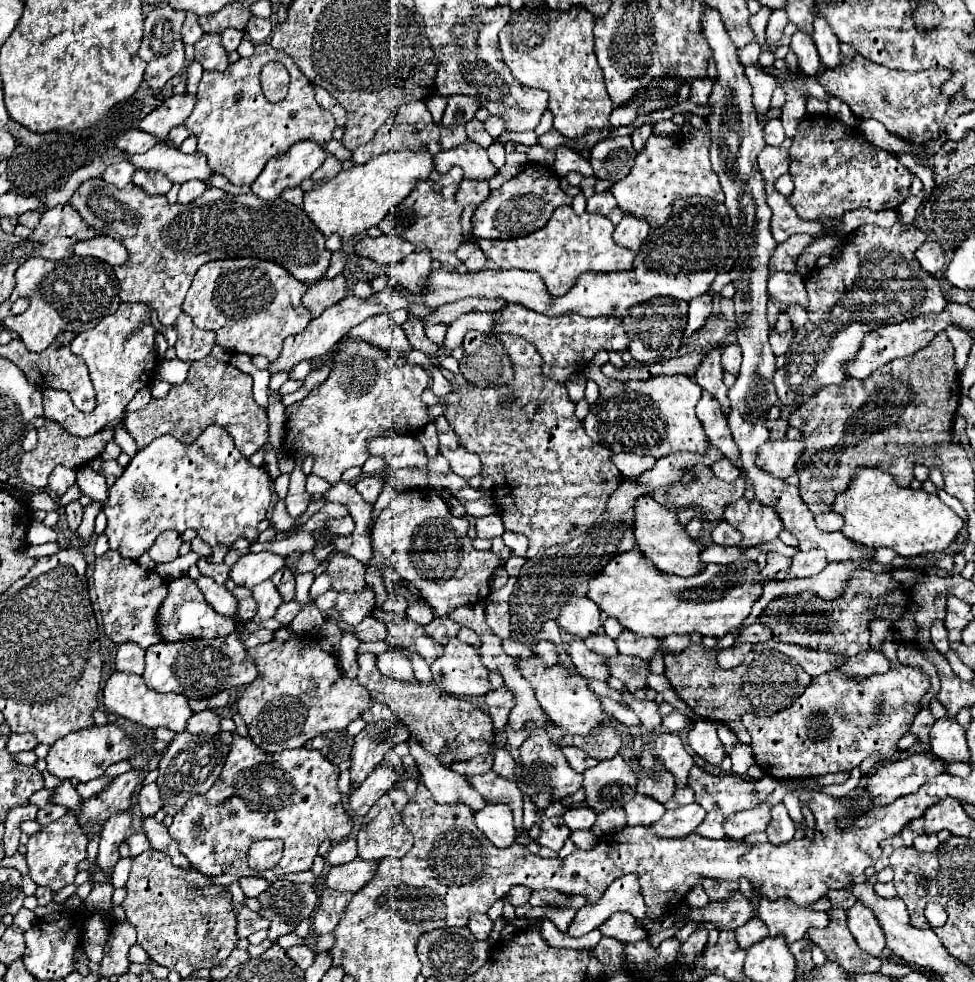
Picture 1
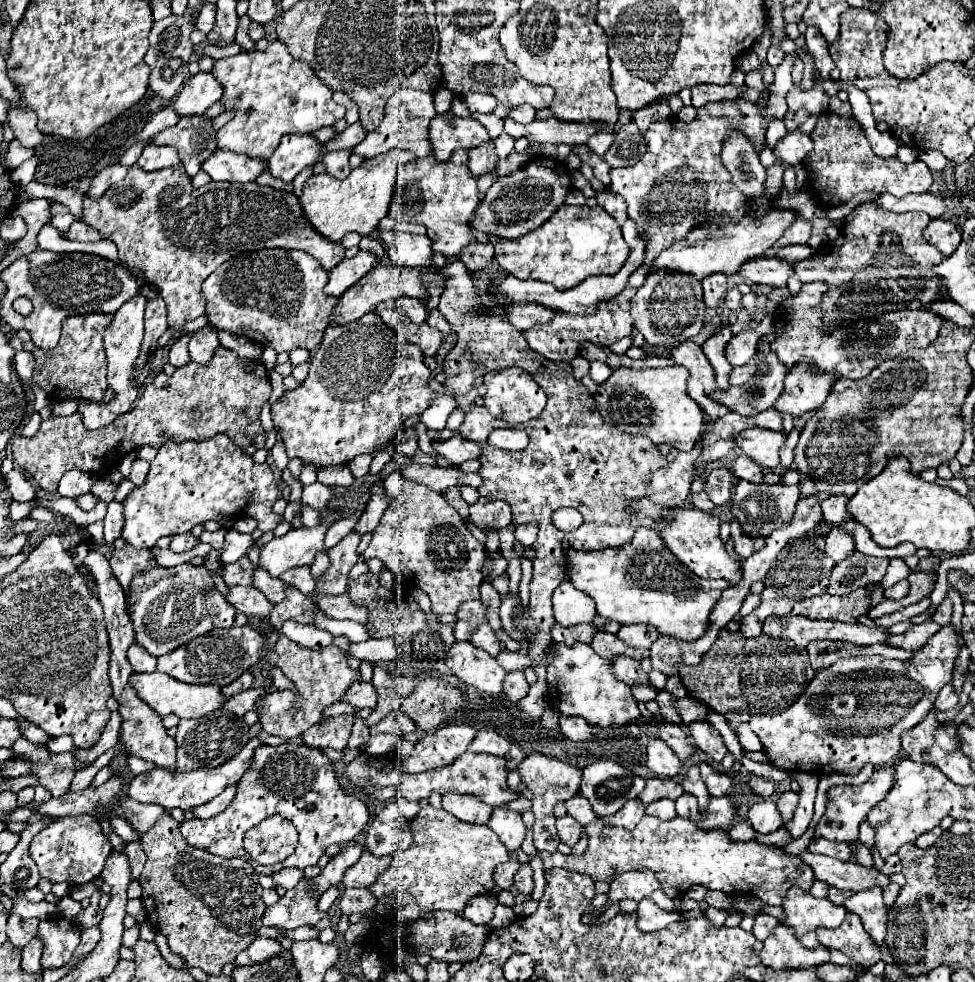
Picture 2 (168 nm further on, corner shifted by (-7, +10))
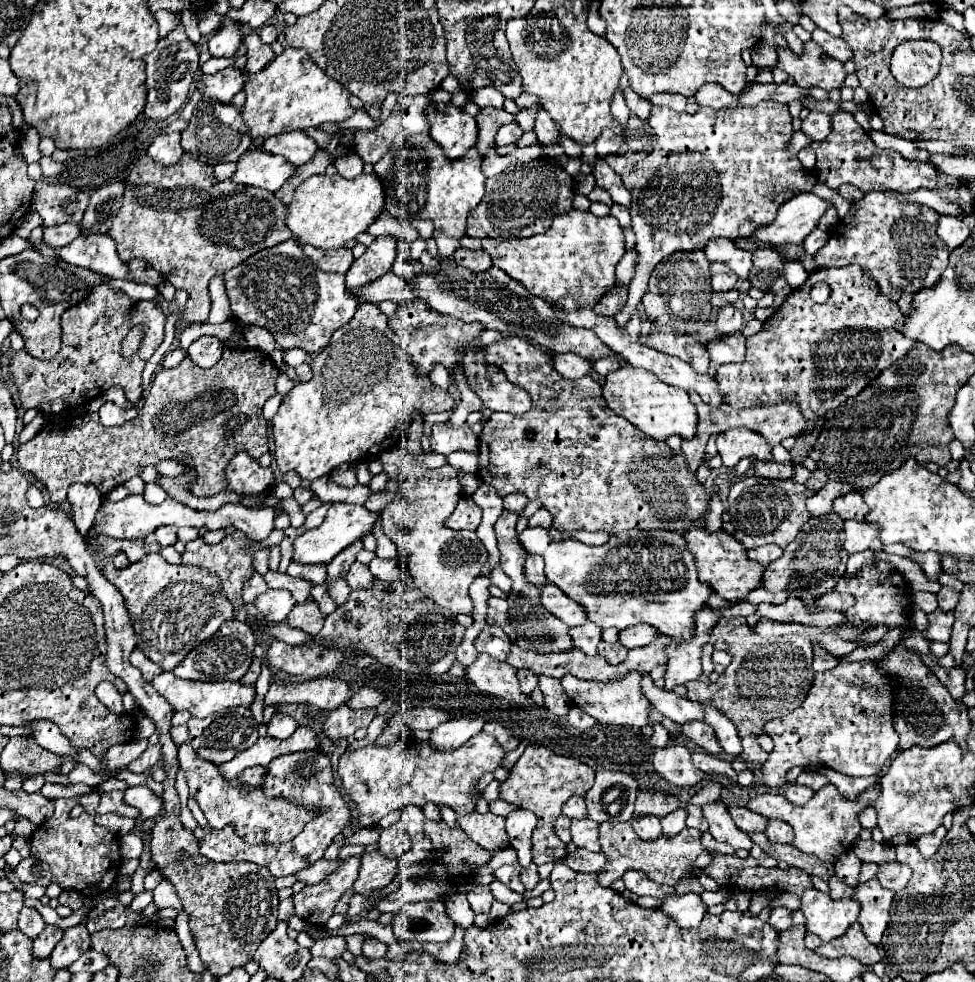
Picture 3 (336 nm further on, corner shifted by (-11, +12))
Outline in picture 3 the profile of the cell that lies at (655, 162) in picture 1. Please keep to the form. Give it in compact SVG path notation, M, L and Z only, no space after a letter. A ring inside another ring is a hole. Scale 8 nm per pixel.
M763 101L755 107L735 107L735 109L711 109L699 107L697 113L677 113L667 107L653 107L649 119L655 131L655 149L637 163L625 161L619 155L607 157L611 169L623 179L623 185L633 195L631 199L631 227L637 235L635 249L639 253L639 263L635 267L635 277L629 285L629 295L621 311L613 317L621 331L627 329L631 315L637 311L641 297L647 291L647 281L653 267L677 253L677 251L699 251L705 249L707 241L713 237L739 239L749 237L755 227L765 225L775 219L775 213L783 201L791 199L795 193L811 191L815 177L799 163L797 157L785 153L785 145L793 135L791 113L785 103Z

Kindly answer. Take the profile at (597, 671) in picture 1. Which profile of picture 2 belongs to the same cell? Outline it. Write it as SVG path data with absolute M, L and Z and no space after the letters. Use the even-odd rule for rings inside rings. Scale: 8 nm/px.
M617 657L613 663L613 673L617 679L621 679L627 685L653 685L647 677L647 673L641 669L641 663L629 657Z

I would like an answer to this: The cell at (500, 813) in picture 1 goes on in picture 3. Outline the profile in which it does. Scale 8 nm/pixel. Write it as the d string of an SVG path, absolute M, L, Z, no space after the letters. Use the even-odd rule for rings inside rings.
M517 809L509 813L505 819L507 835L513 849L519 855L521 867L527 867L531 863L531 833L533 833L535 823L537 823L537 817L525 809Z

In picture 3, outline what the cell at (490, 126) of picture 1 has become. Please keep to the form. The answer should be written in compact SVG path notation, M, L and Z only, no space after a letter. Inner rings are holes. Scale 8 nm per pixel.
M539 109L537 111L537 119L535 119L535 127L533 127L537 139L541 143L551 143L551 141L557 141L559 137L559 131L555 127L555 123L551 121L551 117L547 115L545 109Z

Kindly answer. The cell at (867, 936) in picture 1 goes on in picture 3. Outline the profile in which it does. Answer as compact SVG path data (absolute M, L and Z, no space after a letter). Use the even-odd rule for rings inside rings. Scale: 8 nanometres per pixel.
M877 879L861 883L855 887L853 899L861 905L859 925L867 939L875 945L881 945L881 935L889 923L889 907L893 901L893 891L881 887Z

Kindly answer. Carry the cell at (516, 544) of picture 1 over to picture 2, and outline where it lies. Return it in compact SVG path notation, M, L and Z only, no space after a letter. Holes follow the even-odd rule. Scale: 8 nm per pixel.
M527 523L527 525L519 525L517 529L515 529L515 537L523 543L523 545L533 545L533 541L535 541L535 537L537 537L537 529L539 527L535 527L535 525L531 525L531 523Z

